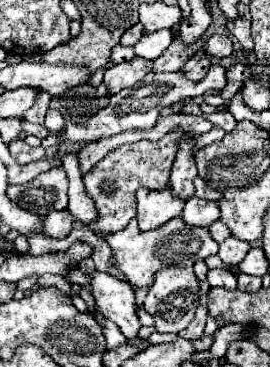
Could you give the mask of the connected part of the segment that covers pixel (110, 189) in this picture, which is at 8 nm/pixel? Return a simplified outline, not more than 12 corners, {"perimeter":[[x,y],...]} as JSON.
{"perimeter":[[181,129],[121,145],[83,177],[91,231],[137,213],[139,187],[165,189]]}

